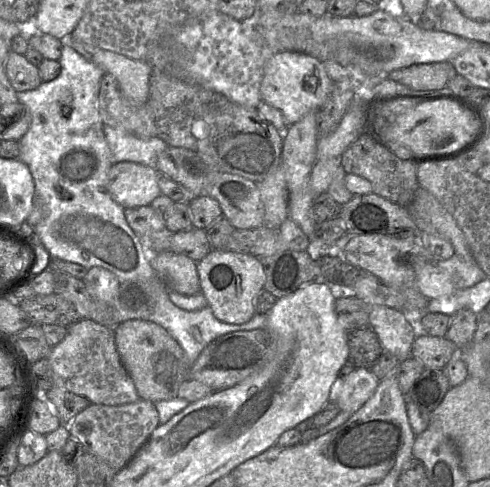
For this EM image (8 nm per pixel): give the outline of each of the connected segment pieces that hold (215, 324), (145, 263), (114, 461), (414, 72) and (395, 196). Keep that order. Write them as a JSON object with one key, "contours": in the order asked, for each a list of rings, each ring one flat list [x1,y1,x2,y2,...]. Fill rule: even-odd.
{"contours":[[[164,283,164,289,158,291,154,309,148,320,165,328,176,339,185,351,191,367,201,351,215,339,228,333,250,331,265,328,266,326,267,314,255,314,250,321,244,324,229,324,218,320,209,306,194,311,183,310,171,302,169,291,169,288]],[[64,45,61,49,59,58,61,72,57,78,49,82,41,82,34,90,17,92,18,101,24,104,31,115,30,126,25,135,18,141,19,156,18,159,23,161,29,168,35,184,36,204,42,207,43,216,41,220,34,226,36,235,41,240,42,244,50,253,53,260,64,260,82,265,87,270,92,267,102,267,113,272,122,282,152,282,156,280,156,272,151,265,151,254,144,247,141,239,133,231,128,224,124,210,125,208,119,205,111,196,108,189,108,173,110,167,114,164,111,157,111,151,104,134,104,123,99,112,99,85,104,71,86,60,73,48]],[[140,399,122,405,89,404,67,425,72,437,76,438,86,452,105,460,113,469,123,469,136,453,146,444,155,429,160,425,155,404]],[[452,62,417,64,395,70,387,77,416,91,438,91,444,89,457,75]],[[362,133,342,154,341,164,347,174,354,174,370,181,373,192,396,204,409,206,420,187,417,166,404,160,386,147]]]}

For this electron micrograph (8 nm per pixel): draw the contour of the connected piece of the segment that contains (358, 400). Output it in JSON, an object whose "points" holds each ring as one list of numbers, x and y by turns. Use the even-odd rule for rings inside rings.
{"points":[[357,367,347,376,337,378,329,401,335,403,340,411,352,415,371,398,378,384,379,380,371,369]]}

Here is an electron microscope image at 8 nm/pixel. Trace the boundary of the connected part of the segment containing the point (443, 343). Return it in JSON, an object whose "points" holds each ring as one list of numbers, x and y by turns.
{"points":[[419,333,412,345,412,355,420,360,425,368,445,368,447,363,458,356,458,348,445,337]]}

